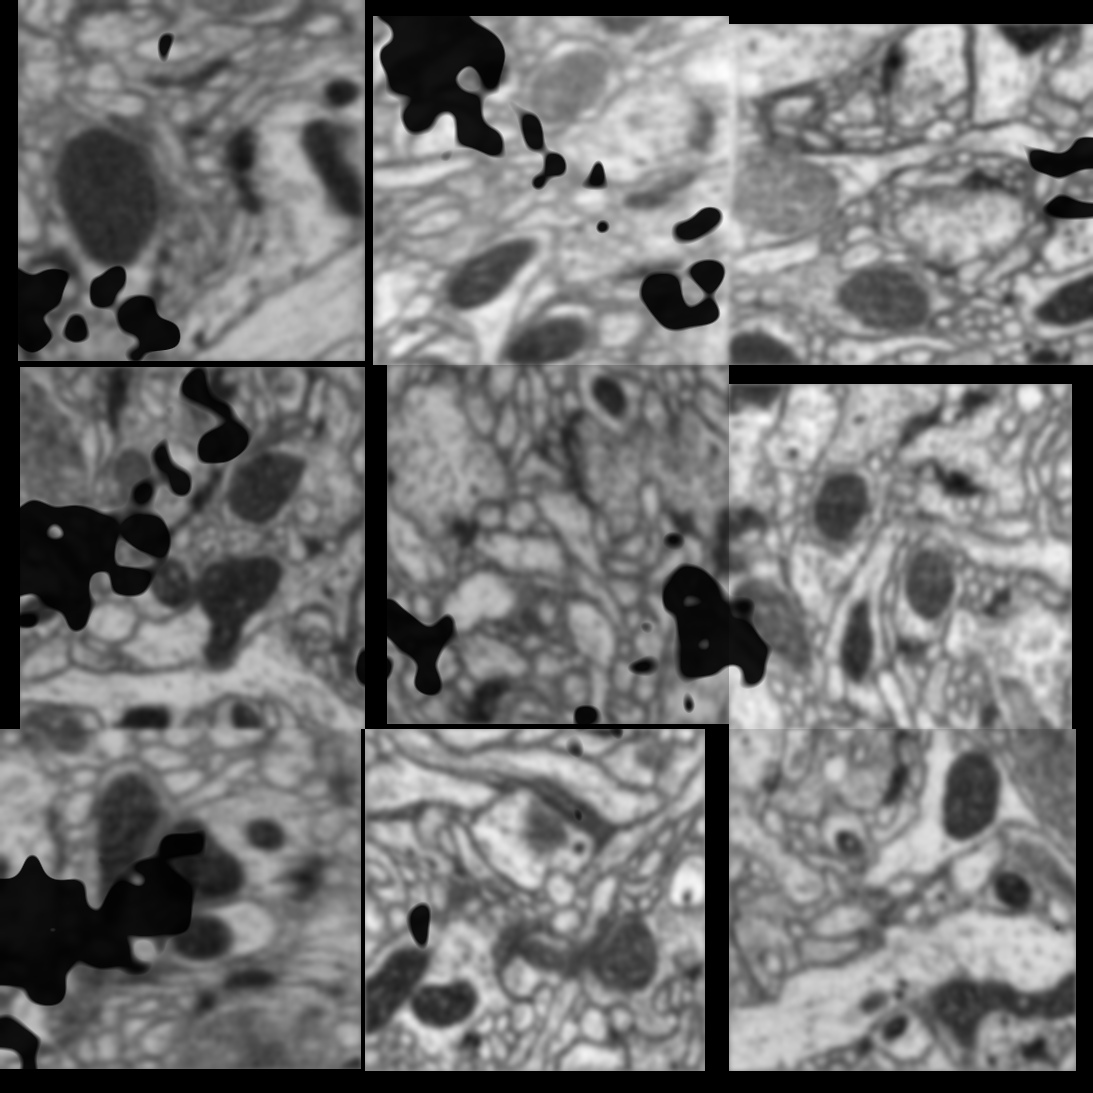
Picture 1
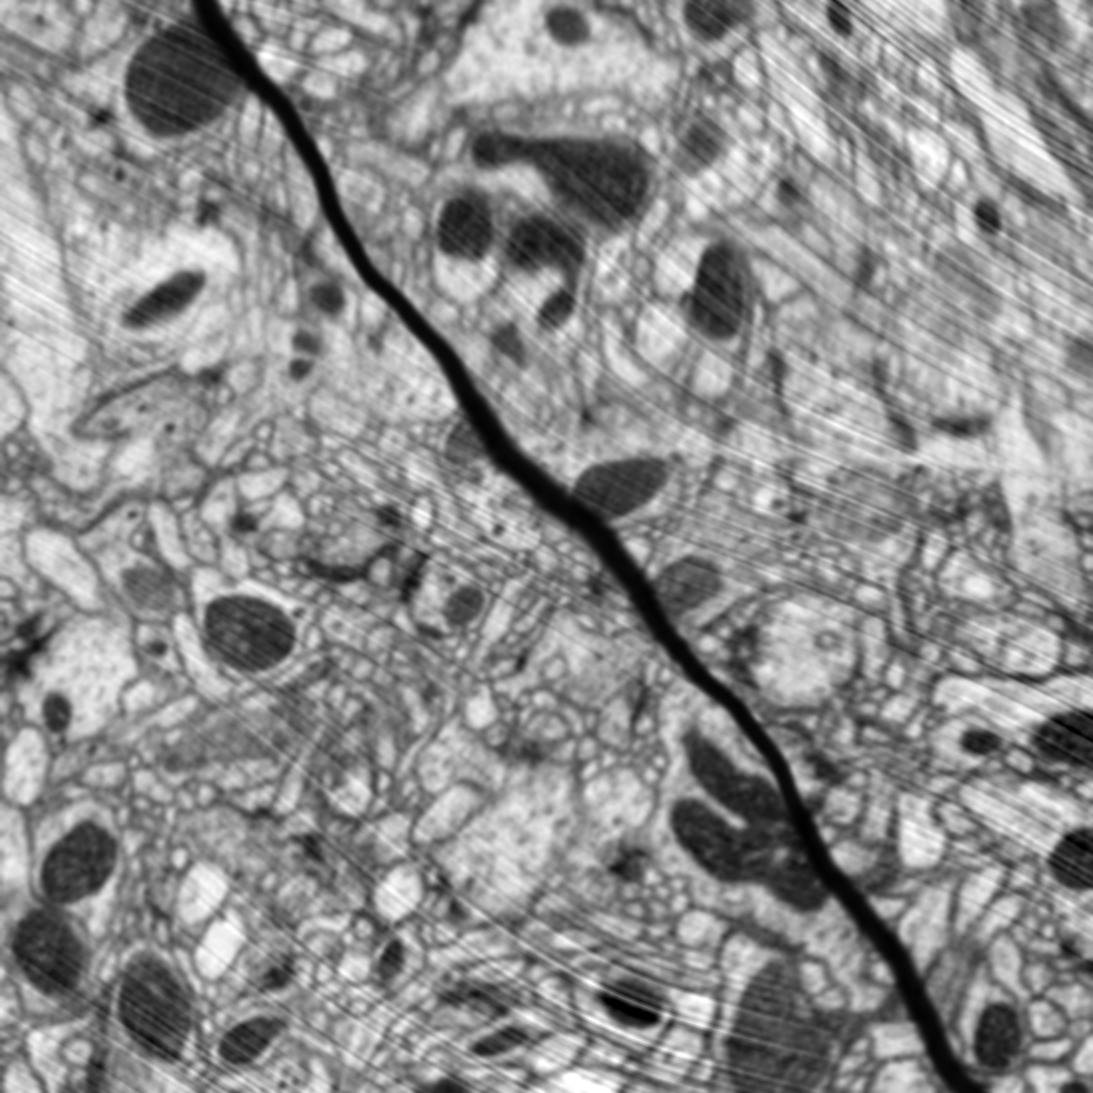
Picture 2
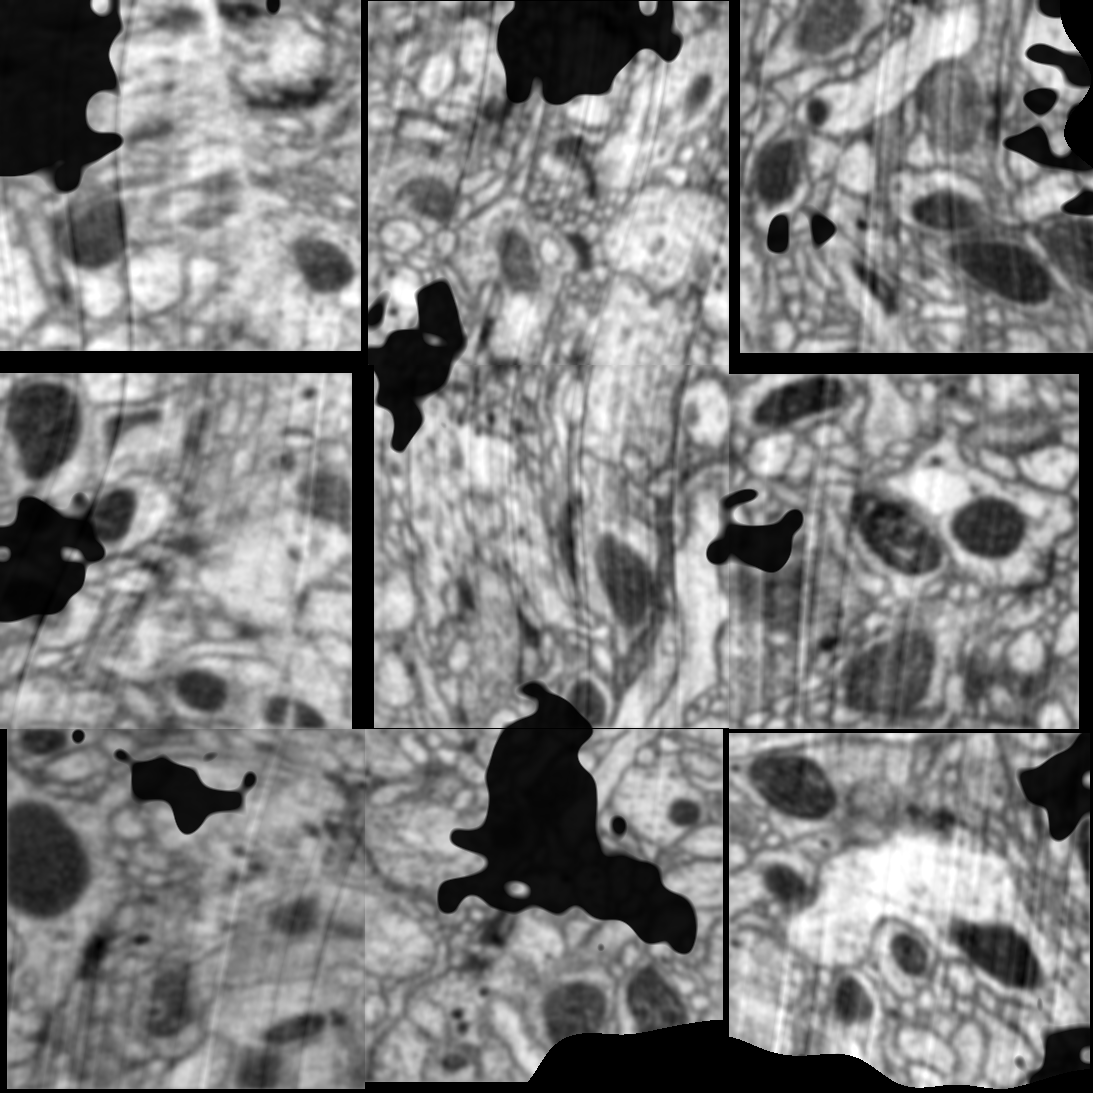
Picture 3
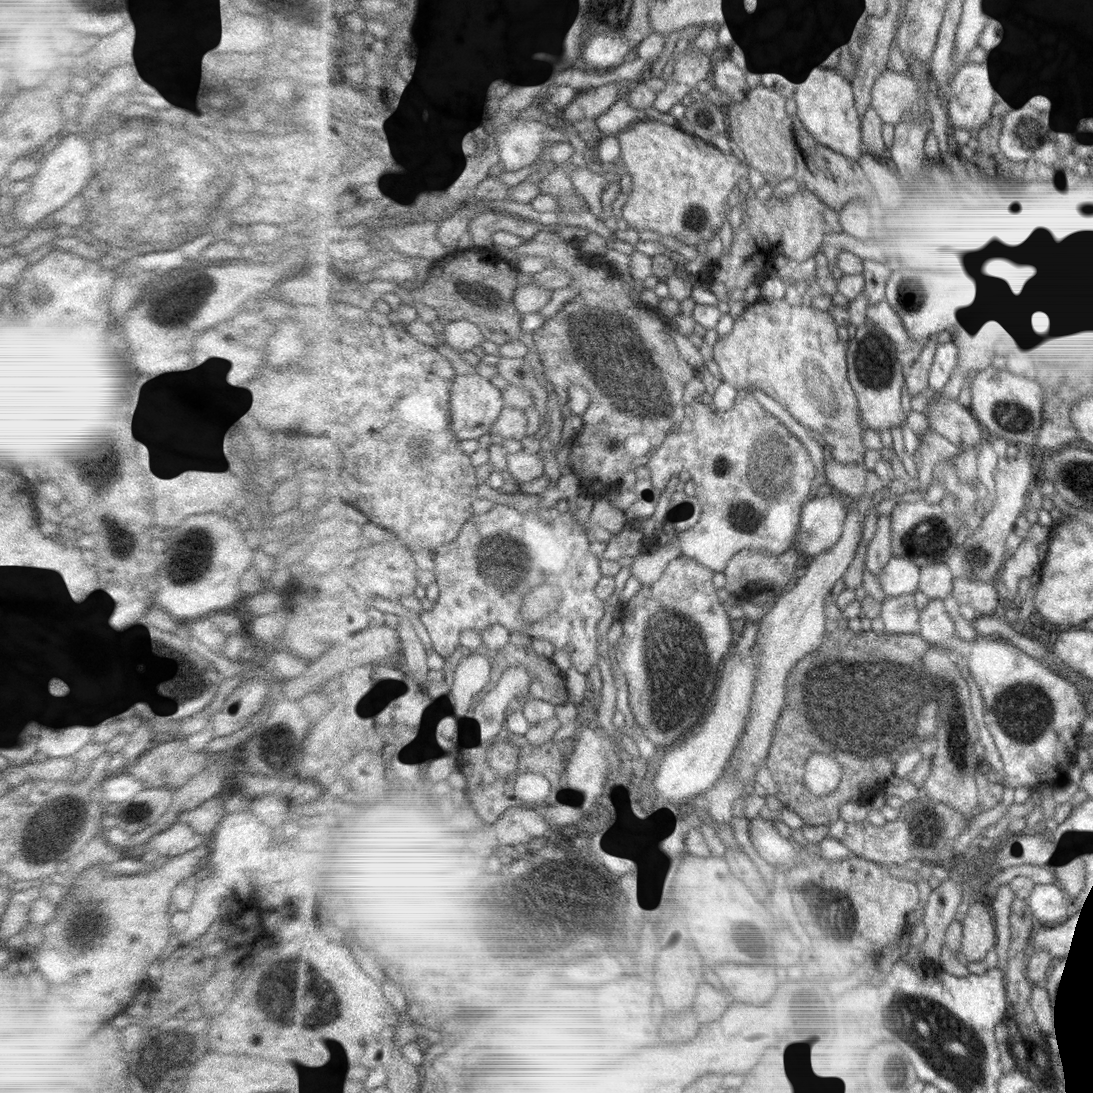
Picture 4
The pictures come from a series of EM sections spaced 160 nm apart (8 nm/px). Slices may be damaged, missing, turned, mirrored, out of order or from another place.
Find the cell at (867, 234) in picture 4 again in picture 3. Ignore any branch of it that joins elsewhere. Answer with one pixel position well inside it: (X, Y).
(771, 23)

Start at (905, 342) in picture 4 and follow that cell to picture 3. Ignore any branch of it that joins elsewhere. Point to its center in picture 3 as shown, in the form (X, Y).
(822, 155)

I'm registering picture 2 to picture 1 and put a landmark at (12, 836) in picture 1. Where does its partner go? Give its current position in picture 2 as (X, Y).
(605, 58)

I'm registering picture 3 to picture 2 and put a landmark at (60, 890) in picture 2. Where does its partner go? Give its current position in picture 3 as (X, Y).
(821, 799)

